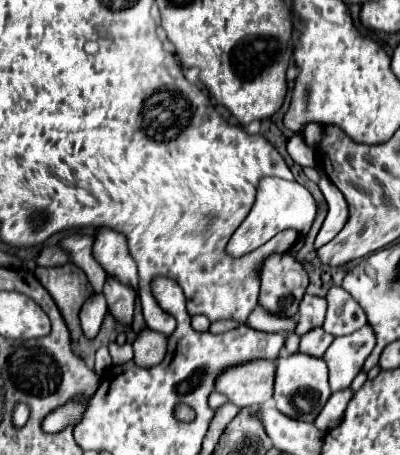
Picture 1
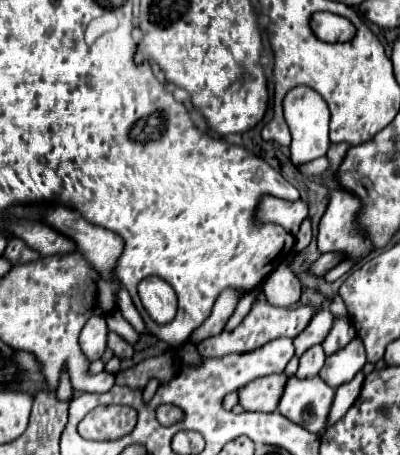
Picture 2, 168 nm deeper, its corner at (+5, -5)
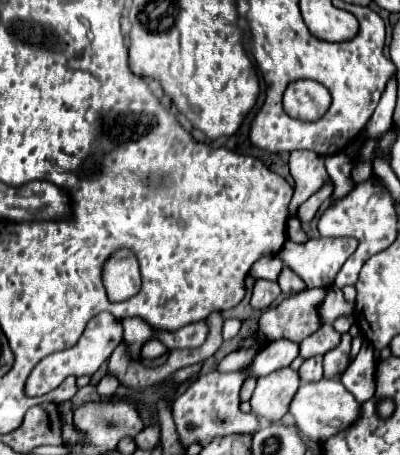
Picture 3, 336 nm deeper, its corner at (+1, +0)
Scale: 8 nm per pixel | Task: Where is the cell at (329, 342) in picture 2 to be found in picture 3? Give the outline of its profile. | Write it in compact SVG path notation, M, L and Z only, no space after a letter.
M342 334L342 342L336 346L336 350L328 352L324 356L324 378L336 378L340 376L348 364L350 364L350 334Z

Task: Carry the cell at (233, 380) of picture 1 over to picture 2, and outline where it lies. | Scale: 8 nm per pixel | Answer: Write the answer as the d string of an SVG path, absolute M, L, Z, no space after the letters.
M278 373L278 375L264 375L246 383L244 387L238 389L240 405L244 407L244 411L266 411L266 413L276 411L284 381L286 375Z

